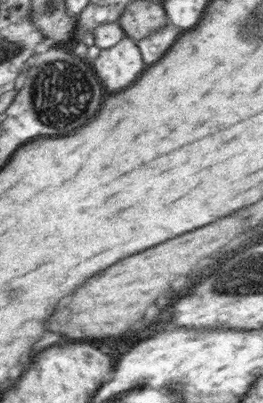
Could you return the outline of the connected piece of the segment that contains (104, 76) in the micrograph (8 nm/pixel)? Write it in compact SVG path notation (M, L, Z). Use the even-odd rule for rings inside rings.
M126 35L117 44L100 49L98 56L91 62L97 78L111 92L127 88L143 70L139 49Z

